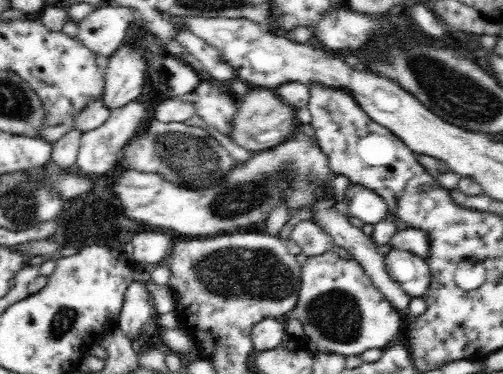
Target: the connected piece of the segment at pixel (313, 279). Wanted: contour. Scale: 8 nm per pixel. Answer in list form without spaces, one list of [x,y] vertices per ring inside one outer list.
[[[335,251],[311,256],[302,266],[301,280],[299,298],[291,313],[297,321],[303,324],[305,334],[316,344],[317,349],[346,357],[357,356],[371,349],[387,347],[389,343],[393,343],[403,336],[406,325],[402,316],[383,296],[383,293],[373,286],[367,273],[354,259],[340,258]]]

